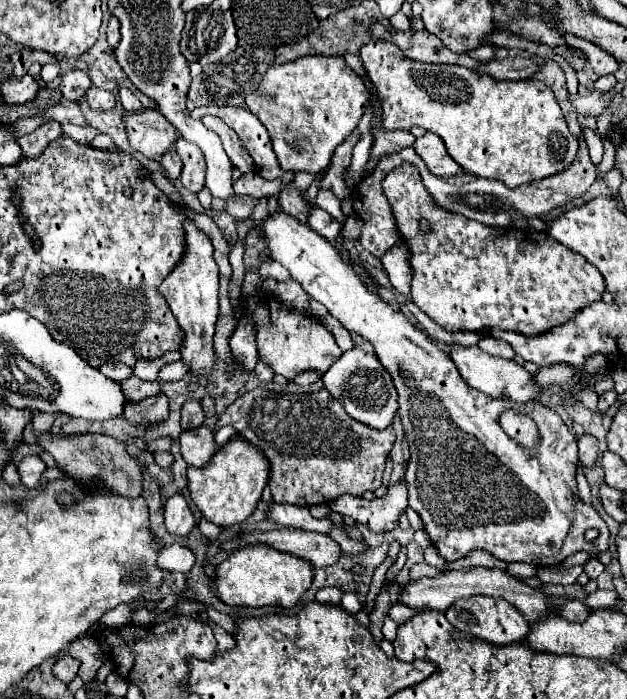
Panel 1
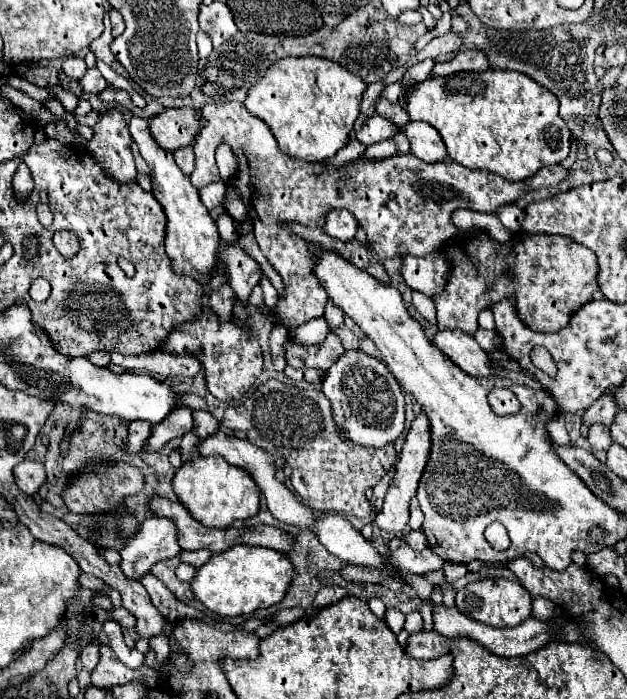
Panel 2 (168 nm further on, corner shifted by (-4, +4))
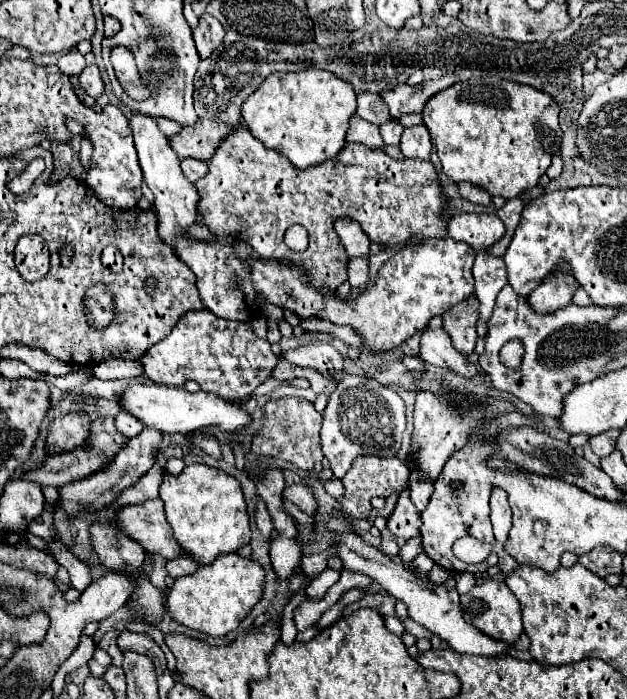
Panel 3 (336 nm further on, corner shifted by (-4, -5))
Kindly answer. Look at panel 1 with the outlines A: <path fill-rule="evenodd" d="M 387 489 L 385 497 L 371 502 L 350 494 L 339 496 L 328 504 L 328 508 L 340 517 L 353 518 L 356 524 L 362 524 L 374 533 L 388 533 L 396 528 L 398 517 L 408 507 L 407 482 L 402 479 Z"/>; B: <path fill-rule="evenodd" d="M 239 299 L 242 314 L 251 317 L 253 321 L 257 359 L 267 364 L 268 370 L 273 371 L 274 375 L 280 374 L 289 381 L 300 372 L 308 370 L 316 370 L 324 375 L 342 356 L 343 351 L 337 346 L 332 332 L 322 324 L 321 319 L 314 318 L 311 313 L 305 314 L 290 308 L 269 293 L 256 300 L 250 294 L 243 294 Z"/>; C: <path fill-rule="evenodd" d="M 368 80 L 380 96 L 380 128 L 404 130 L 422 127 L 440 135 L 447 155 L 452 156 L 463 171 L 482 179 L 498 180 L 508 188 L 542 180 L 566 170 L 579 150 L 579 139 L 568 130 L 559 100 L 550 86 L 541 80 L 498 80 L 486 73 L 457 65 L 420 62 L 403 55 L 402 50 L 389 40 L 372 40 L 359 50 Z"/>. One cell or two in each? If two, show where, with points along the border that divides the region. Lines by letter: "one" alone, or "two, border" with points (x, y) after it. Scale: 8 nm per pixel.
A: one
B: one
C: one

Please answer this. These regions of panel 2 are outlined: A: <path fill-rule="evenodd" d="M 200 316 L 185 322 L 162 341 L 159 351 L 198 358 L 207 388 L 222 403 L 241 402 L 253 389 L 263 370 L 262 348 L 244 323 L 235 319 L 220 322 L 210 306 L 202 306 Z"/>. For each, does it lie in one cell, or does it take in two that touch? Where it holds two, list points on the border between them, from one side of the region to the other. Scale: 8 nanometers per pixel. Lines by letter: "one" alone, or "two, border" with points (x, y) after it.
A: one

